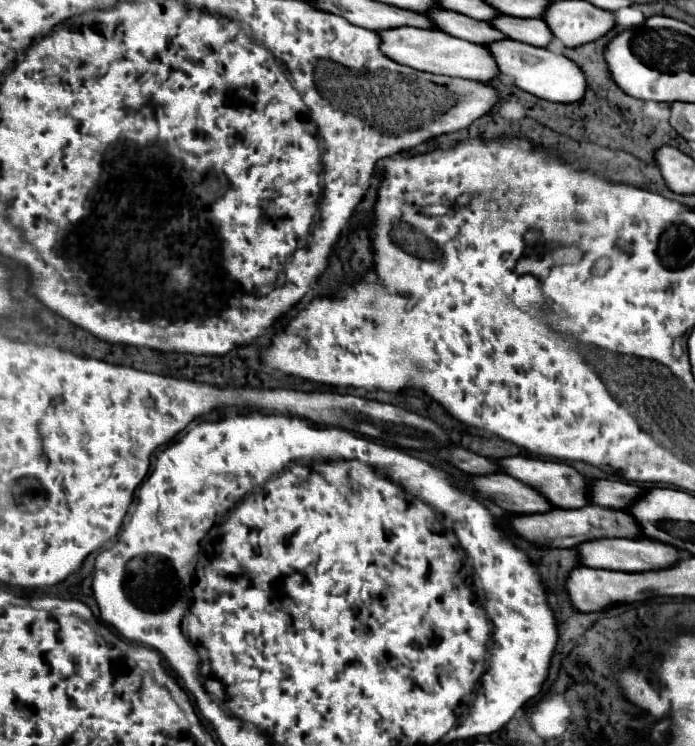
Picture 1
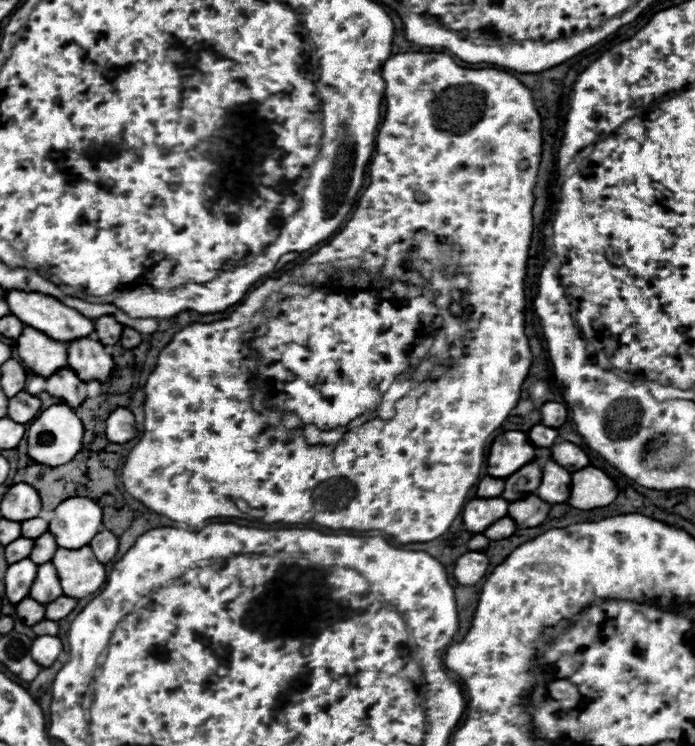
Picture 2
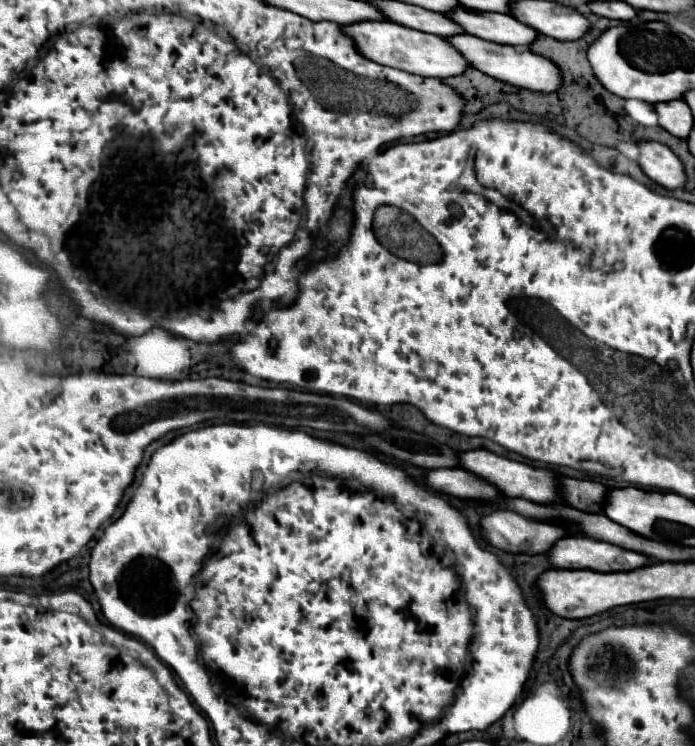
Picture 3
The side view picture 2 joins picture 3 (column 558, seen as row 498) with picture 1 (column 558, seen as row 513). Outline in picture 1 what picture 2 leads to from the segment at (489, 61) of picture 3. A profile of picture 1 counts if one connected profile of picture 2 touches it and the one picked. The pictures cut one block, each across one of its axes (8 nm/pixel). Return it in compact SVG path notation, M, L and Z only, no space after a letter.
M496 40L494 44L486 44L486 48L496 60L498 74L510 76L514 84L524 92L530 92L550 102L576 102L584 96L586 80L584 80L582 70L562 54L556 54L548 48L520 44L514 40Z

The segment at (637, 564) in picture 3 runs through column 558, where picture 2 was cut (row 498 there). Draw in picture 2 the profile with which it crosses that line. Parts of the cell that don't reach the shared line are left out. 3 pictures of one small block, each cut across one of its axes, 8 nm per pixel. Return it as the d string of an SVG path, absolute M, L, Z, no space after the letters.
M548 460L542 472L542 484L536 496L548 504L562 504L570 496L570 472L560 468L556 462Z

